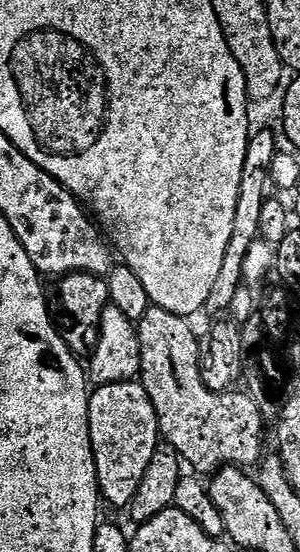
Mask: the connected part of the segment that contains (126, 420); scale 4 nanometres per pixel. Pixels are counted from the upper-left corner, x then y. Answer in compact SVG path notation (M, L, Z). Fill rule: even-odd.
M128 380L110 382L107 386L95 386L90 391L87 403L87 431L91 434L91 456L95 461L95 480L102 501L106 505L108 502L111 506L130 507L134 503L147 466L157 453L155 445L161 442L159 420L155 417L155 409L143 385L138 381Z

